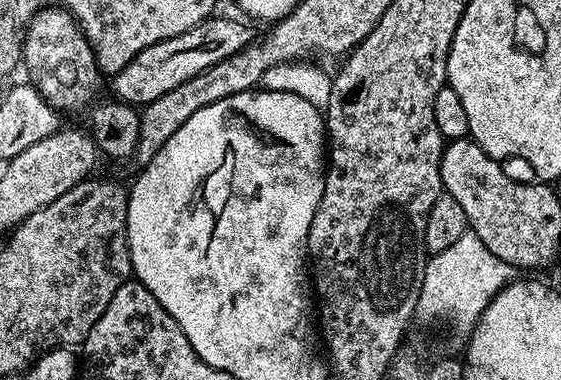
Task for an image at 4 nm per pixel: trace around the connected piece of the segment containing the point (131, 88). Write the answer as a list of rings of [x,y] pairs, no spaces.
[[[210,17],[192,31],[143,49],[143,53],[136,55],[118,75],[112,76],[111,83],[117,90],[116,98],[129,105],[153,102],[177,85],[191,81],[193,75],[201,74],[219,62],[232,60],[254,42],[255,37],[243,24],[233,19],[217,18]]]

